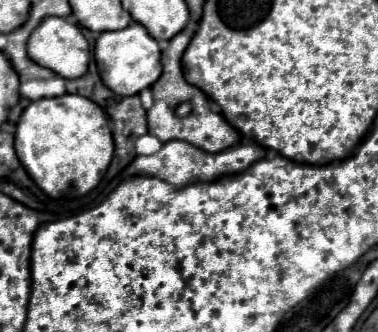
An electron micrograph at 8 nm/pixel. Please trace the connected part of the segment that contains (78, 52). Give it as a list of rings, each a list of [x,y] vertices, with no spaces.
[[[46,16],[38,24],[38,28],[34,28],[34,32],[28,38],[28,56],[38,66],[48,68],[48,70],[52,70],[58,76],[68,78],[68,80],[84,76],[91,60],[89,44],[82,36],[80,28],[76,24],[66,22],[64,18],[58,18],[58,16]]]

